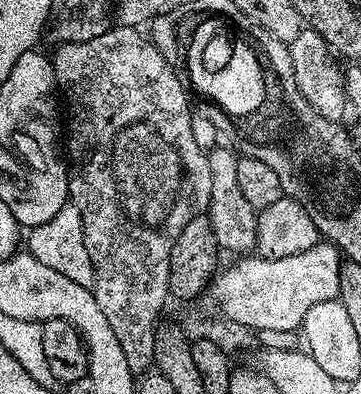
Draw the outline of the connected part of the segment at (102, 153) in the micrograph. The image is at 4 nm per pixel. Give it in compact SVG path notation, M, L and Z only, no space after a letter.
M111 26L99 38L91 38L91 42L71 42L56 45L52 53L53 73L57 79L60 95L69 103L67 112L67 167L69 169L69 194L71 203L77 207L83 222L83 242L87 246L87 255L93 267L93 297L99 302L99 310L107 318L115 338L119 338L119 346L123 349L123 358L127 358L127 366L134 374L145 374L153 368L155 354L155 330L162 319L161 311L165 308L165 300L170 299L169 275L171 274L171 249L175 246L175 238L183 231L183 226L191 222L191 218L202 215L208 209L211 198L211 170L207 152L199 148L192 134L192 117L189 112L189 100L185 97L186 85L182 77L169 67L159 50L148 39L140 36L133 26Z

